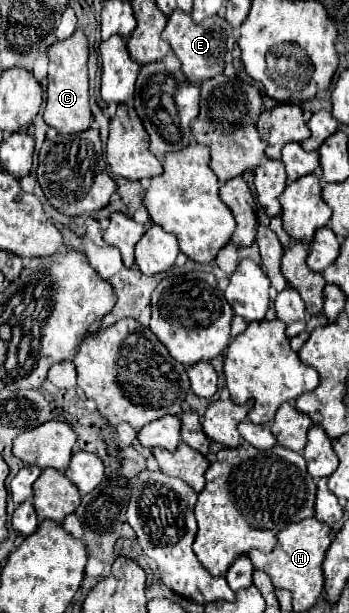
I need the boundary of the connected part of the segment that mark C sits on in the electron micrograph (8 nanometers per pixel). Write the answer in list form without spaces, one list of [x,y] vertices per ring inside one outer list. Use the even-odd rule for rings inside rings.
[[[77,29],[65,41],[53,43],[49,47],[49,73],[47,73],[47,103],[43,119],[47,125],[55,127],[61,135],[81,133],[91,125],[91,107],[89,107],[89,81],[87,81],[87,37]]]

